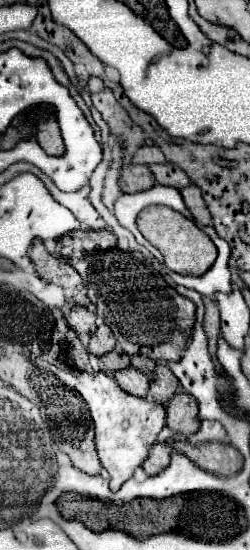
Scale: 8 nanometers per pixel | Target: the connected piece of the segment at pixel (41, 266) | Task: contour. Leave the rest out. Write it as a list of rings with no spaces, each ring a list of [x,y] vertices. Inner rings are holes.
[[[39,240],[29,250],[29,256],[31,256],[33,264],[35,264],[35,270],[37,270],[39,278],[61,286],[65,290],[65,294],[69,296],[69,300],[73,300],[75,304],[81,304],[81,306],[91,304],[89,298],[87,298],[85,282],[83,282],[83,278],[77,274],[77,270],[73,266],[69,266],[61,258],[53,258]]]

